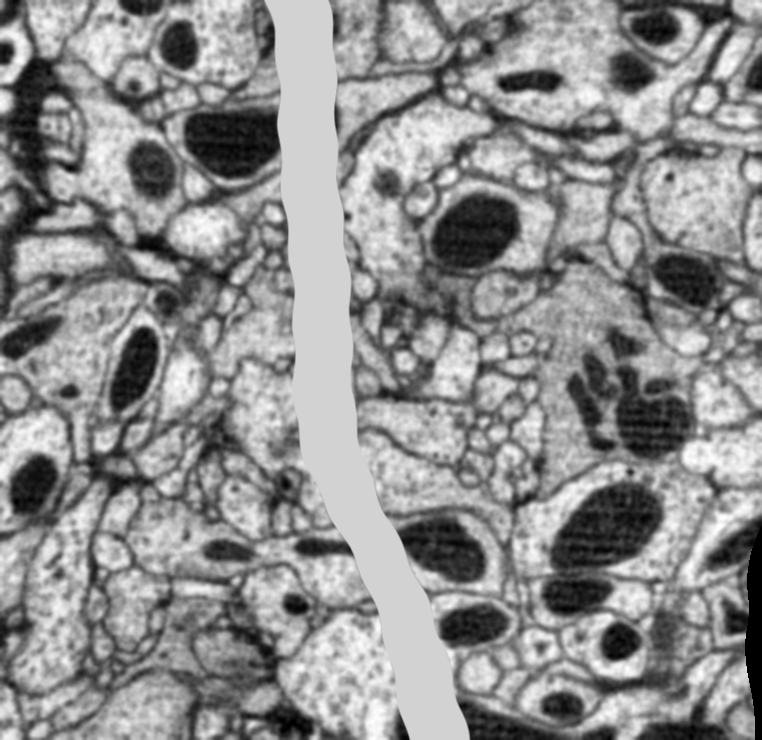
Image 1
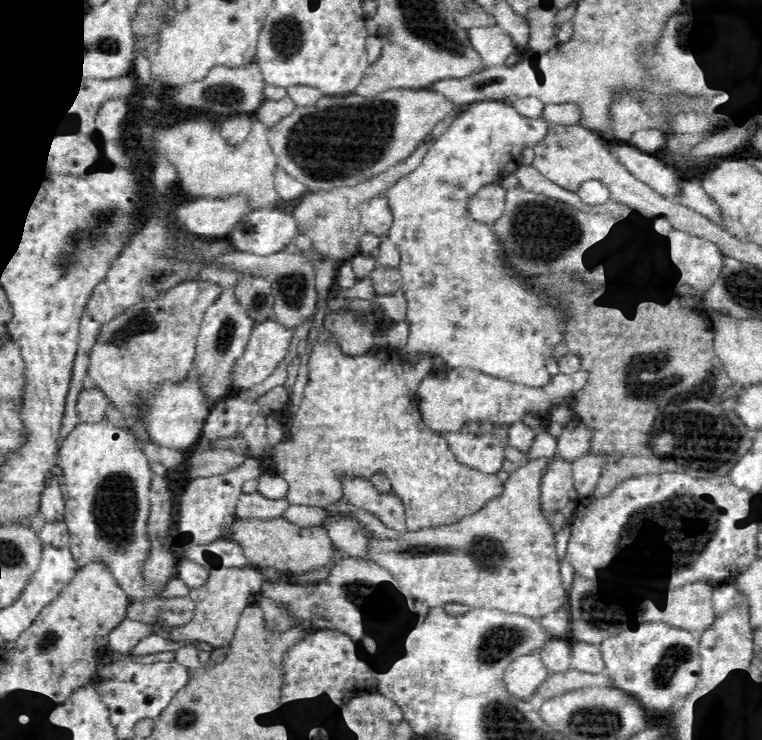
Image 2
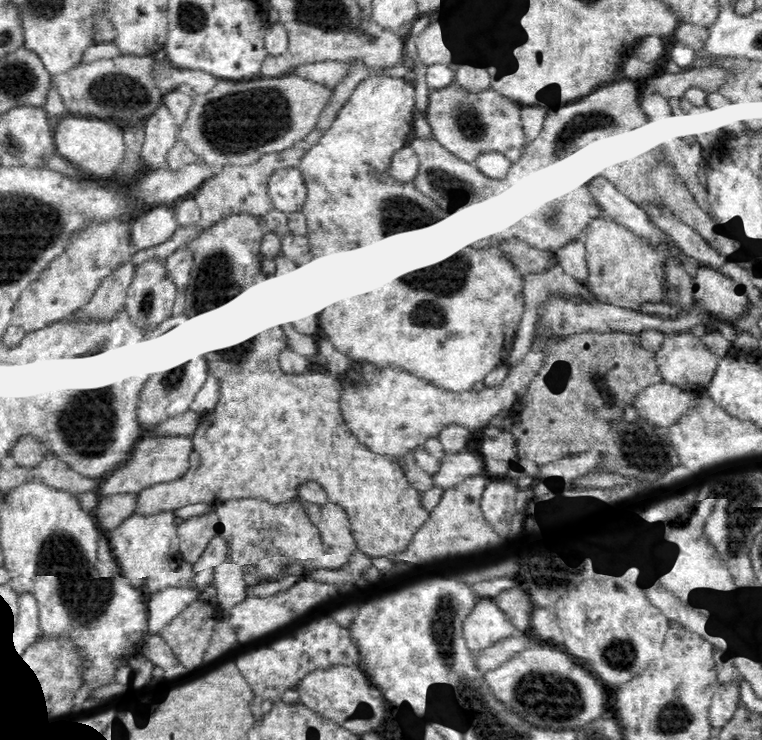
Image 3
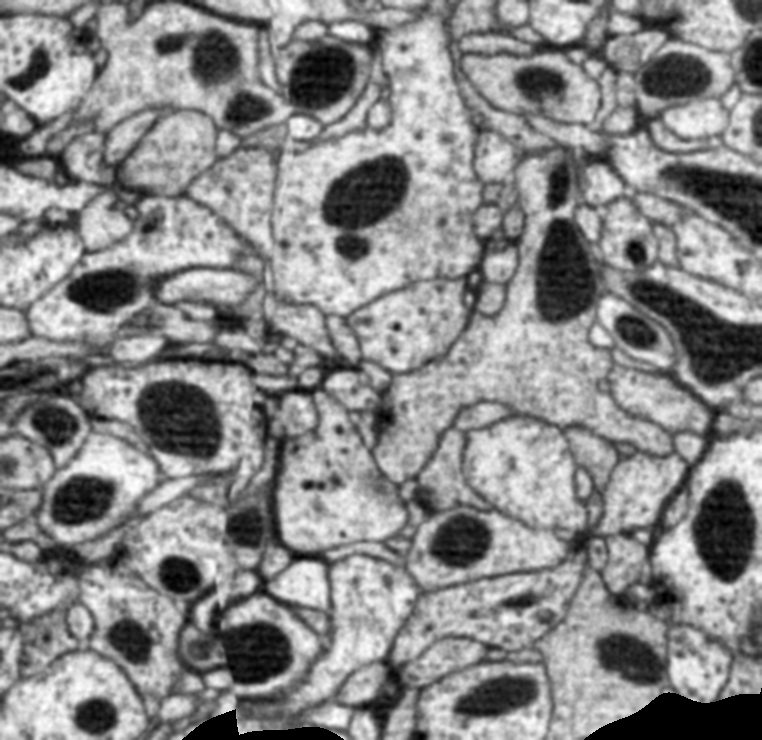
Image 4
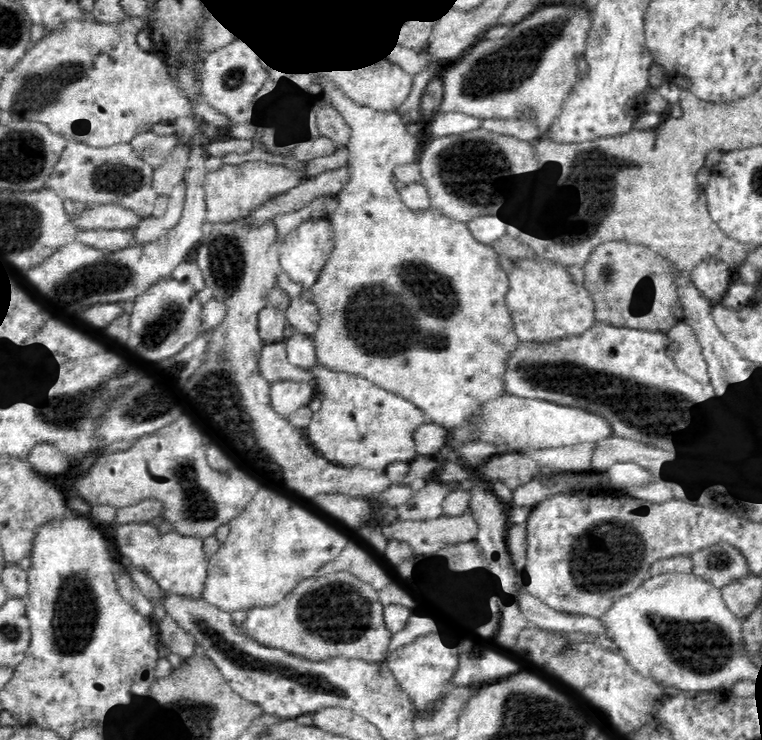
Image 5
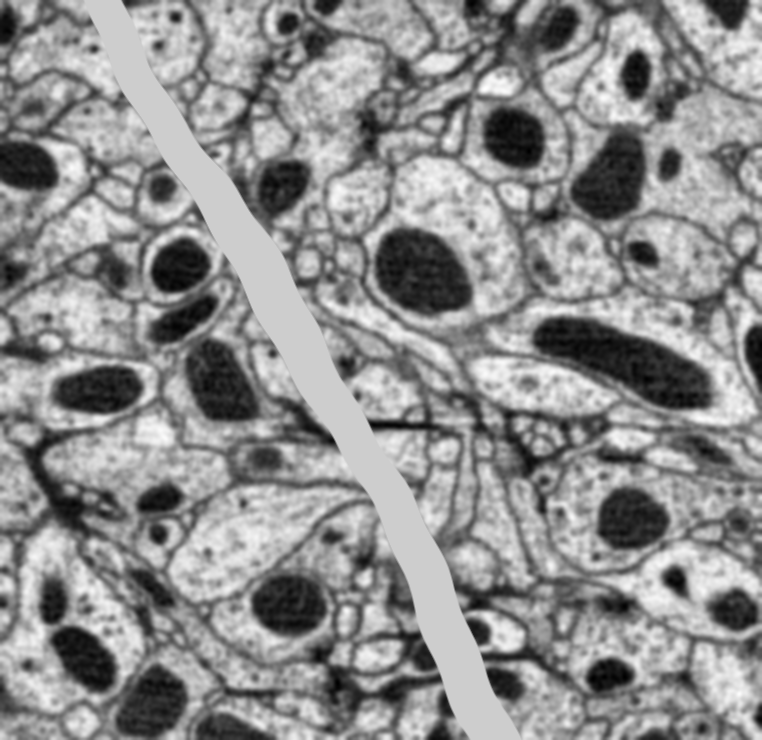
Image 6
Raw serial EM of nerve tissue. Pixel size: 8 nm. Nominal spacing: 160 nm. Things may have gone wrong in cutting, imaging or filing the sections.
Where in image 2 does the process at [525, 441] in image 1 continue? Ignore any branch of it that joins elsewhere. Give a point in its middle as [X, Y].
[575, 442]

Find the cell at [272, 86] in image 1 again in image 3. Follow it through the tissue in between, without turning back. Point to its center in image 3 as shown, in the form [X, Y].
[325, 23]

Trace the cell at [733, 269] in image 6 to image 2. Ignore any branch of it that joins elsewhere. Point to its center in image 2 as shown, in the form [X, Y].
[696, 262]

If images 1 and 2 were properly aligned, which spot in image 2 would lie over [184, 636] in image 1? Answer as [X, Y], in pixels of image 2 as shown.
[277, 642]

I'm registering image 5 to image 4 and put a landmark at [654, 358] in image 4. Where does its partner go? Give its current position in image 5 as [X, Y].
[159, 424]

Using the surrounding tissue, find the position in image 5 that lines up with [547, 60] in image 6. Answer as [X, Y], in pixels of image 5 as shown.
[511, 85]

